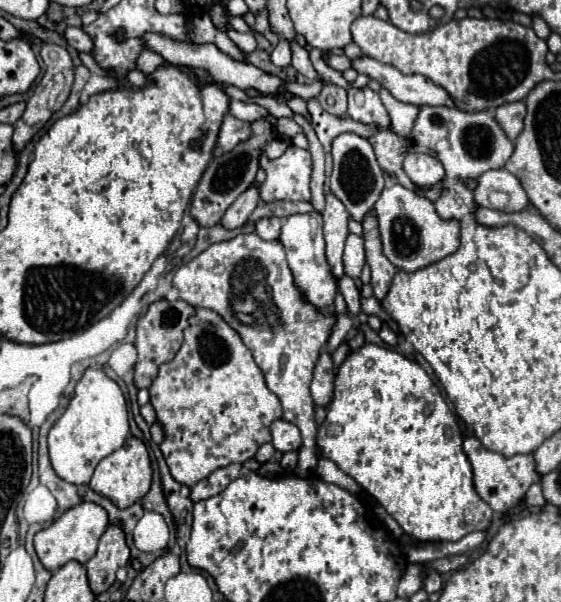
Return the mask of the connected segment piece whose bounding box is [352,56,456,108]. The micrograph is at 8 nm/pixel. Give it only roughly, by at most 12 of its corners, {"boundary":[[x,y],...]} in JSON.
{"boundary":[[374,58],[352,66],[376,78],[396,100],[414,106],[456,106],[426,76],[406,76]]}

